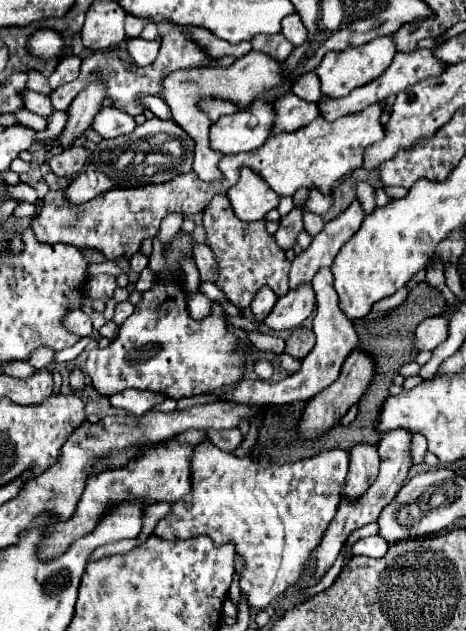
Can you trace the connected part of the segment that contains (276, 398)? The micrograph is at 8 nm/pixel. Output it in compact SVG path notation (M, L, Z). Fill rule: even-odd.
M320 267L318 273L312 279L312 287L316 291L316 317L314 317L314 333L316 333L316 345L314 349L302 359L302 367L298 373L288 375L286 379L278 383L262 381L262 379L242 379L238 387L232 393L226 393L226 399L234 403L246 403L246 405L288 405L294 401L308 401L320 391L324 391L330 383L334 383L340 375L340 367L346 361L346 357L358 347L358 335L350 323L350 319L340 311L338 307L338 295L332 287L332 271L330 267Z

